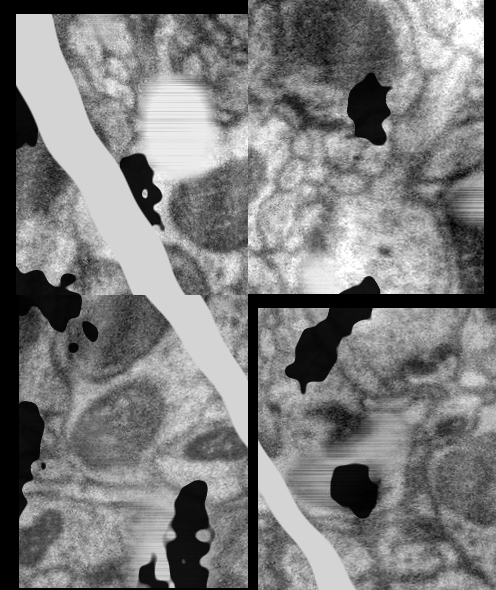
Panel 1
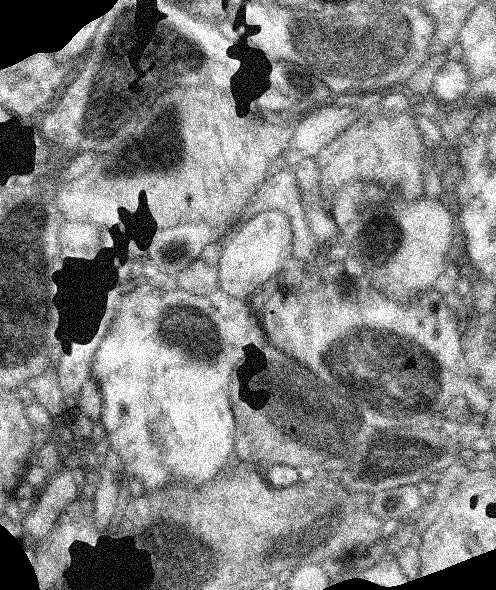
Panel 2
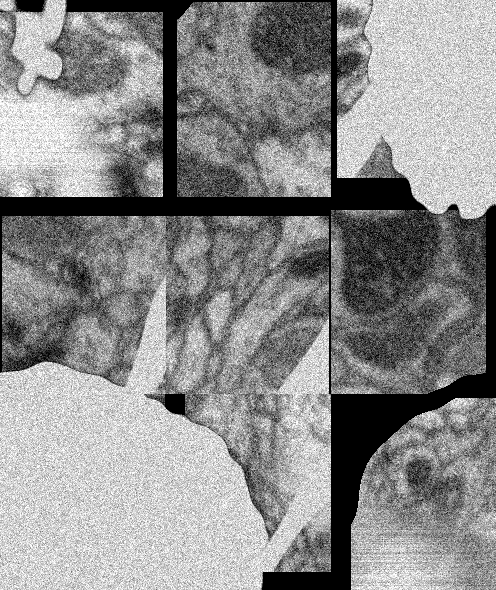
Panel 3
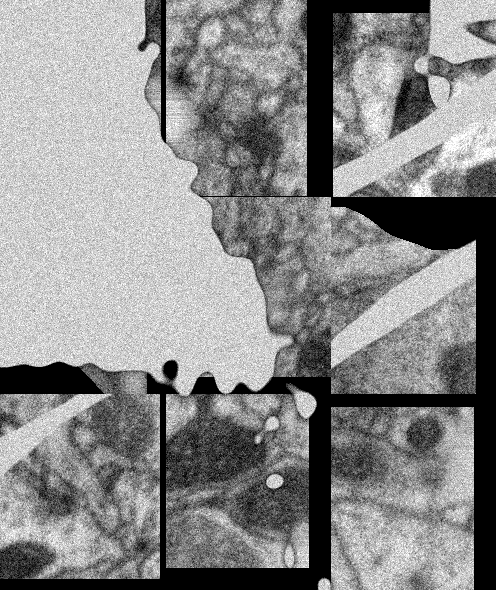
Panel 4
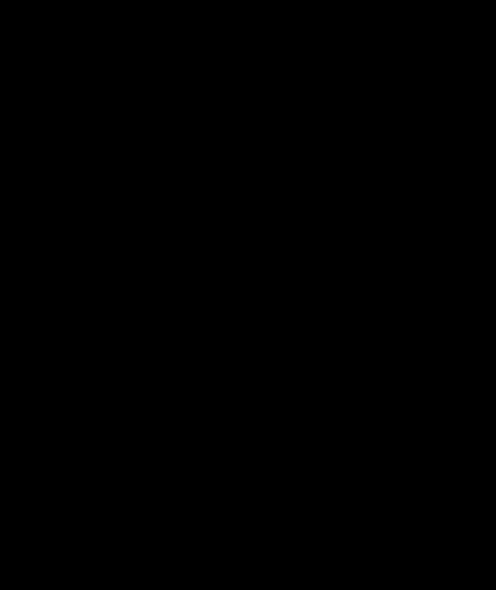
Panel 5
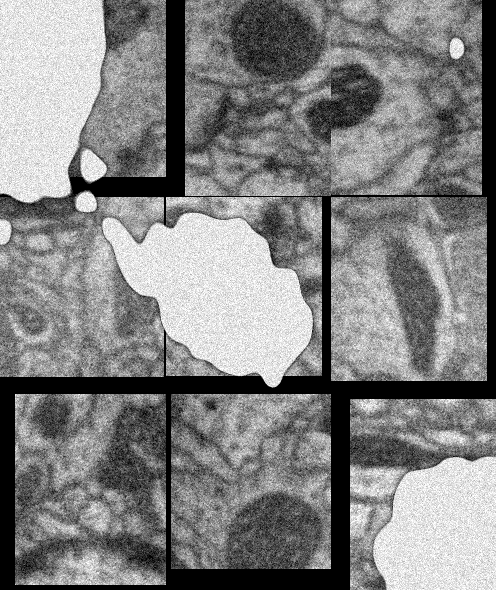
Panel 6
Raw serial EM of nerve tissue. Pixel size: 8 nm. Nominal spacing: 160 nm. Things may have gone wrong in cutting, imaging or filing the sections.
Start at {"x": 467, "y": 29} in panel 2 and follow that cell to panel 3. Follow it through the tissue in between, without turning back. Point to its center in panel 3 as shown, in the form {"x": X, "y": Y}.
{"x": 191, "y": 373}

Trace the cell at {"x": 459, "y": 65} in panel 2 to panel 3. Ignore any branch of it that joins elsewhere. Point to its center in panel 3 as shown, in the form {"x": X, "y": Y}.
{"x": 217, "y": 313}

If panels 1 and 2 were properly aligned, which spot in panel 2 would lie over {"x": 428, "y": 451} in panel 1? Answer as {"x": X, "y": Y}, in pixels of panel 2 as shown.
{"x": 346, "y": 103}

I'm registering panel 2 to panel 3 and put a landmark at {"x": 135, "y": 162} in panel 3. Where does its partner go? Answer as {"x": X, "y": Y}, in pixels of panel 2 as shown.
{"x": 357, "y": 233}

